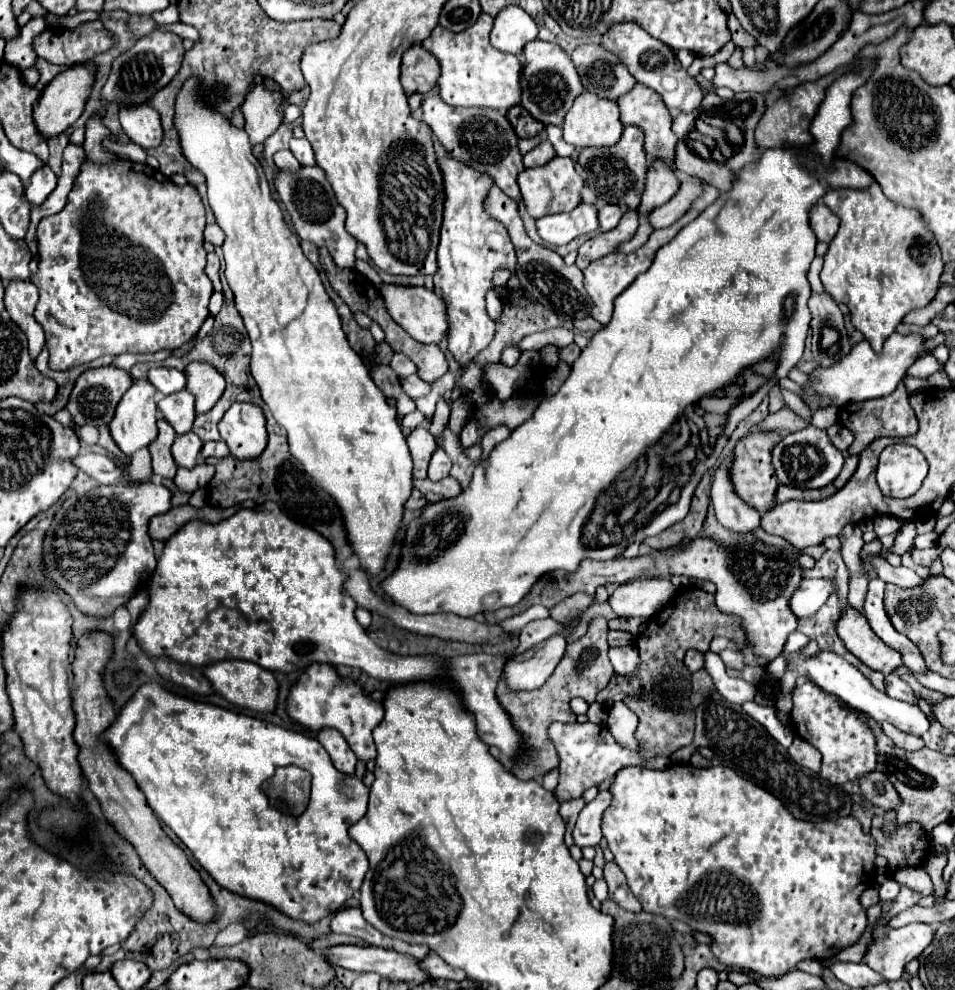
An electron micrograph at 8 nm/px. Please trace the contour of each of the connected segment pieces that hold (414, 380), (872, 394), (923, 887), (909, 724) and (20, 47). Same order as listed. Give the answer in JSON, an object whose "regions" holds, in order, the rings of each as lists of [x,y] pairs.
{"regions":[[[[412,374],[412,376],[408,376],[408,378],[402,378],[402,380],[400,380],[400,386],[402,386],[402,392],[404,392],[408,398],[412,398],[412,400],[424,398],[424,396],[428,396],[430,390],[432,390],[430,384],[424,382],[424,380],[420,380],[416,374]]],[[[894,332],[884,342],[882,352],[878,354],[872,350],[870,342],[864,340],[856,346],[852,346],[852,350],[840,362],[834,362],[832,366],[826,366],[826,368],[816,366],[810,372],[810,380],[802,386],[802,392],[800,392],[802,400],[808,408],[810,408],[810,402],[806,398],[810,398],[810,396],[814,396],[818,400],[818,408],[828,408],[828,406],[842,408],[842,406],[846,406],[846,402],[856,404],[856,402],[888,396],[896,390],[900,380],[906,376],[906,370],[912,366],[912,362],[924,354],[922,344],[924,344],[924,338],[918,334],[902,336],[902,334]]],[[[904,868],[904,870],[896,870],[896,874],[892,876],[900,886],[908,886],[914,892],[918,892],[920,896],[930,896],[934,892],[932,888],[932,880],[930,876],[924,872],[924,868]]],[[[822,650],[814,656],[804,656],[802,652],[794,652],[794,654],[788,654],[786,656],[786,672],[784,676],[780,678],[781,691],[777,695],[777,701],[775,707],[778,710],[782,710],[787,714],[790,714],[793,708],[793,702],[791,699],[792,688],[796,684],[798,678],[808,678],[812,682],[816,682],[816,686],[820,686],[824,692],[828,694],[834,694],[838,698],[842,698],[848,706],[856,708],[856,710],[862,710],[864,714],[868,714],[870,718],[874,718],[876,722],[890,722],[894,724],[898,730],[906,732],[906,734],[914,734],[914,736],[922,736],[928,728],[930,728],[930,722],[928,718],[924,716],[924,712],[918,708],[918,706],[910,706],[906,702],[900,702],[900,700],[894,700],[890,698],[888,694],[876,690],[864,676],[858,668],[854,668],[852,664],[848,664],[844,658],[840,658],[838,654],[834,652],[828,652],[828,650]]],[[[32,18],[26,26],[20,28],[20,34],[16,38],[6,38],[6,54],[4,54],[4,58],[10,64],[18,66],[20,70],[34,66],[38,56],[32,50],[32,42],[44,28],[48,28],[46,18]]]]}

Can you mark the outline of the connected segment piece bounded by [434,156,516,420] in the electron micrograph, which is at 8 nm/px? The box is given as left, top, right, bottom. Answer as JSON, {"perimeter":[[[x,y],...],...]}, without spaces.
{"perimeter":[[[440,158],[440,170],[444,174],[444,222],[438,244],[438,272],[434,274],[434,292],[444,300],[448,312],[448,350],[456,362],[464,368],[464,374],[456,380],[456,388],[462,390],[464,402],[470,406],[468,420],[476,420],[476,412],[492,398],[492,390],[484,380],[482,364],[474,362],[476,354],[484,350],[494,338],[494,320],[486,312],[486,290],[492,288],[492,274],[496,268],[506,266],[514,272],[516,252],[504,230],[502,222],[484,212],[484,198],[494,184],[486,174],[462,166],[462,162]]]}

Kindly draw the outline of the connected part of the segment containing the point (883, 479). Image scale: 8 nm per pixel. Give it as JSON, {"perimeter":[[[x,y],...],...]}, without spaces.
{"perimeter":[[[890,444],[880,454],[878,486],[886,496],[908,498],[924,482],[928,462],[920,450],[908,444]]]}

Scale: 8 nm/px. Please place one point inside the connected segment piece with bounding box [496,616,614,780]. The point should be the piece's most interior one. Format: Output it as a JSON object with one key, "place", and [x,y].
{"place":[585,669]}

